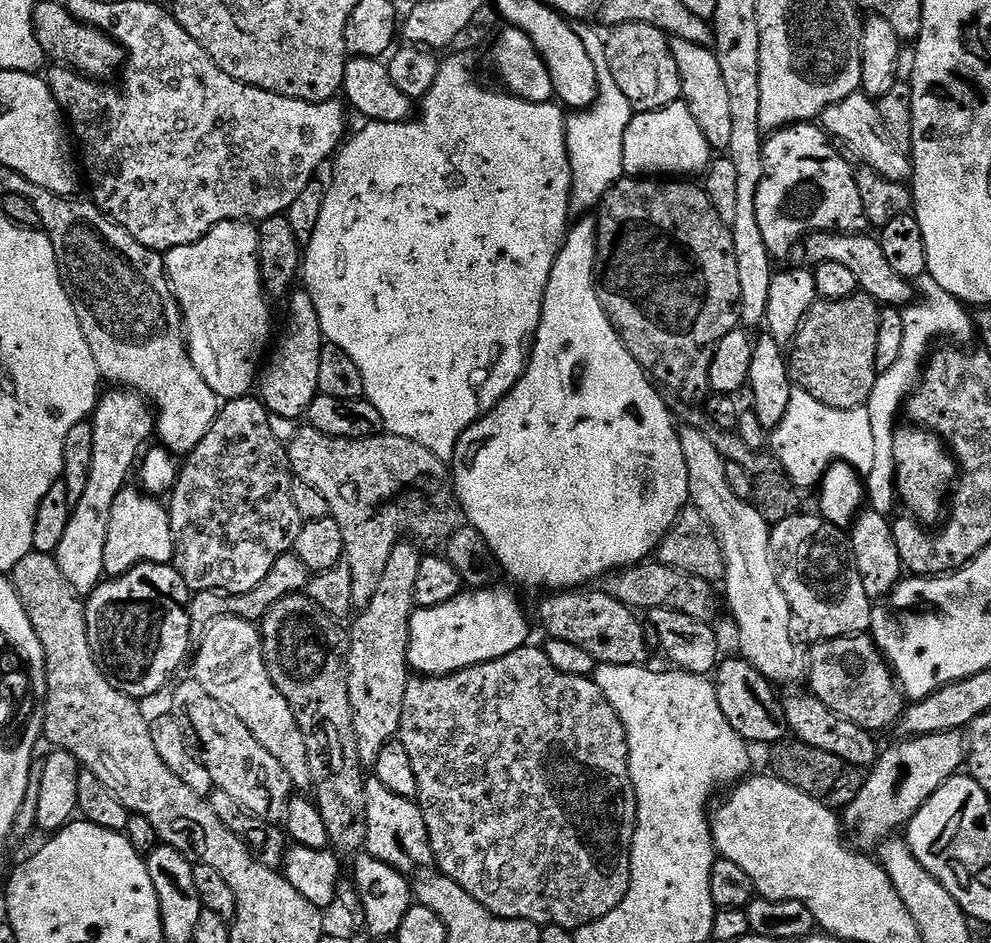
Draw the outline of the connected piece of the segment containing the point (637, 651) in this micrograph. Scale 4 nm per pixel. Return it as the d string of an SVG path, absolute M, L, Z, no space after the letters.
M556 590L540 604L540 624L549 633L551 639L562 642L574 642L574 646L582 646L593 661L600 664L638 664L649 663L650 649L643 637L643 623L633 609L622 602L610 598L603 590Z

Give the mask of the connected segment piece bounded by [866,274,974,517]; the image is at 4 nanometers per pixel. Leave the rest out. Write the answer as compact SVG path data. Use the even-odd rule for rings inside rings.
M927 274L921 276L915 281L914 288L918 293L918 299L902 311L902 350L898 353L894 366L890 366L890 370L877 375L874 390L866 405L875 441L874 468L866 476L866 504L871 511L887 517L891 517L892 511L898 508L896 459L894 458L894 442L890 438L890 433L898 424L896 411L899 408L901 411L902 405L920 383L926 361L930 356L930 349L933 347L932 340L940 340L945 336L948 339L945 341L964 346L969 343L967 340L974 336L974 320L969 309L961 301L946 294L946 290L942 290L942 286L938 286L938 282L934 282L932 276Z

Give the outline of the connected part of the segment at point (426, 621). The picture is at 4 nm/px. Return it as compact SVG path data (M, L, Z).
M489 586L479 590L464 590L460 595L456 596L450 602L446 602L442 606L434 606L433 608L416 608L412 614L410 622L410 646L408 647L408 662L413 673L420 676L449 676L451 672L460 672L464 668L473 668L475 664L485 664L491 660L502 658L506 654L510 654L514 650L525 647L529 643L528 640L528 620L524 617L524 612L520 609L520 604L508 592L503 592L500 586Z

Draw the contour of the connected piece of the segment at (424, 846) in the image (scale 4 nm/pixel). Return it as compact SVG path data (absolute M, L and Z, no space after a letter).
M375 778L364 786L366 794L366 822L368 823L367 855L378 858L405 874L433 867L430 834L426 830L426 818L416 800L400 798L398 794L382 786Z

